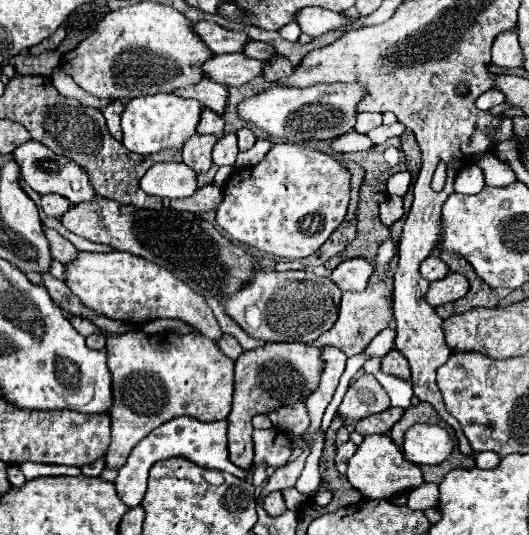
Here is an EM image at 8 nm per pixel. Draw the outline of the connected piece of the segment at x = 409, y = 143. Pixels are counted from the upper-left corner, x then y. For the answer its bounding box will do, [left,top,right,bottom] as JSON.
[400,129,420,181]

